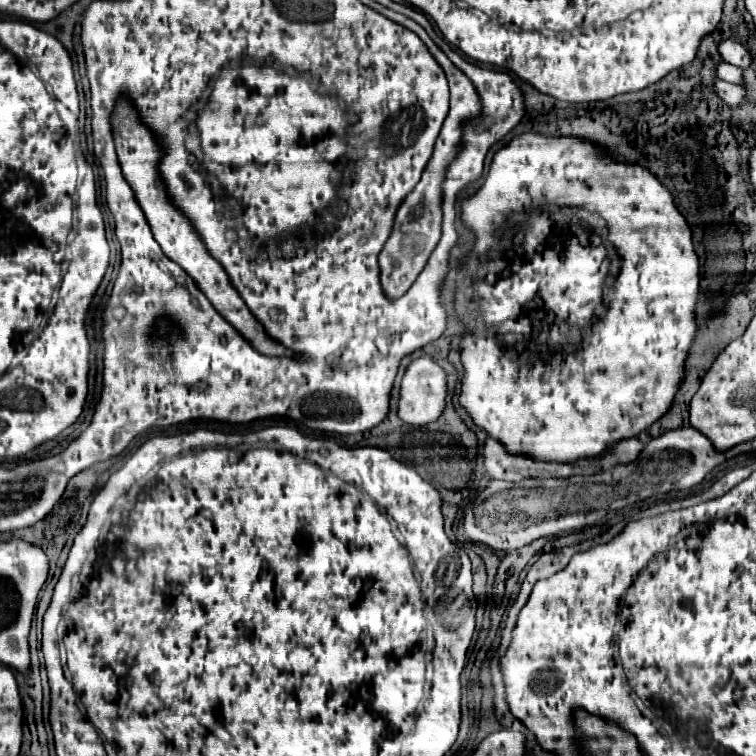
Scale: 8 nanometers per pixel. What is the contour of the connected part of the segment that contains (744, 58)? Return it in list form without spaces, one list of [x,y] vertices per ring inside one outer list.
[[[732,38],[722,40],[722,42],[718,44],[718,52],[720,52],[720,56],[722,56],[724,62],[730,62],[730,64],[734,64],[734,66],[746,68],[746,66],[750,64],[750,54],[748,54],[748,50],[746,50],[740,42],[736,42],[736,40],[732,40]]]

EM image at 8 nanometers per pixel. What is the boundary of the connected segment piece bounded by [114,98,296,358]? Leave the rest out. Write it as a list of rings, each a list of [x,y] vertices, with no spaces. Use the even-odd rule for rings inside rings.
[[[118,98],[118,106],[114,106],[114,142],[116,142],[116,154],[118,154],[124,178],[132,186],[134,196],[136,196],[140,208],[144,210],[148,224],[152,228],[152,234],[158,240],[158,244],[162,246],[164,254],[168,258],[172,258],[176,264],[180,264],[196,280],[196,284],[202,288],[206,298],[216,306],[216,310],[250,344],[254,344],[254,350],[258,350],[264,356],[276,356],[276,358],[296,356],[292,350],[284,348],[280,342],[272,340],[266,334],[262,324],[254,318],[250,308],[242,302],[242,296],[234,290],[226,270],[222,270],[218,260],[214,256],[210,256],[208,250],[204,250],[204,242],[202,242],[200,234],[194,230],[194,224],[182,214],[182,210],[178,210],[174,206],[172,198],[166,192],[162,176],[158,172],[158,162],[162,162],[164,150],[162,150],[162,146],[158,146],[158,138],[154,138],[154,134],[150,134],[150,130],[146,130],[146,126],[142,126],[142,122],[138,122],[138,114],[134,114],[134,106],[130,106],[130,102],[126,102],[126,98]]]

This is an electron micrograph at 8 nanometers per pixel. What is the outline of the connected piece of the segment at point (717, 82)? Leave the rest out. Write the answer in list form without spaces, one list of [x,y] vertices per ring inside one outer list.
[[[714,78],[714,92],[718,94],[718,98],[728,104],[728,106],[738,106],[742,102],[742,96],[744,96],[744,88],[738,86],[738,84],[730,84],[730,82],[724,82],[720,78]]]

